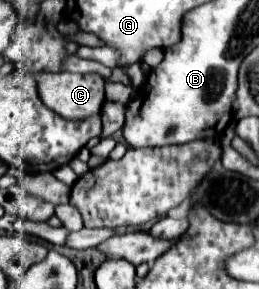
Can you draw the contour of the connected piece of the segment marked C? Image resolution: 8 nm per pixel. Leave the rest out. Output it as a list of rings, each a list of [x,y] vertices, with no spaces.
[[[38,73],[40,99],[64,119],[86,119],[104,105],[104,79],[100,75]]]

